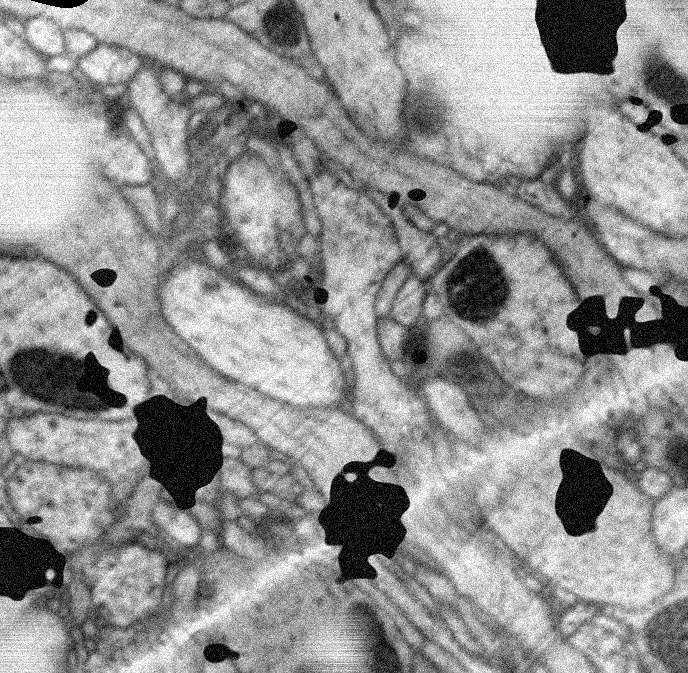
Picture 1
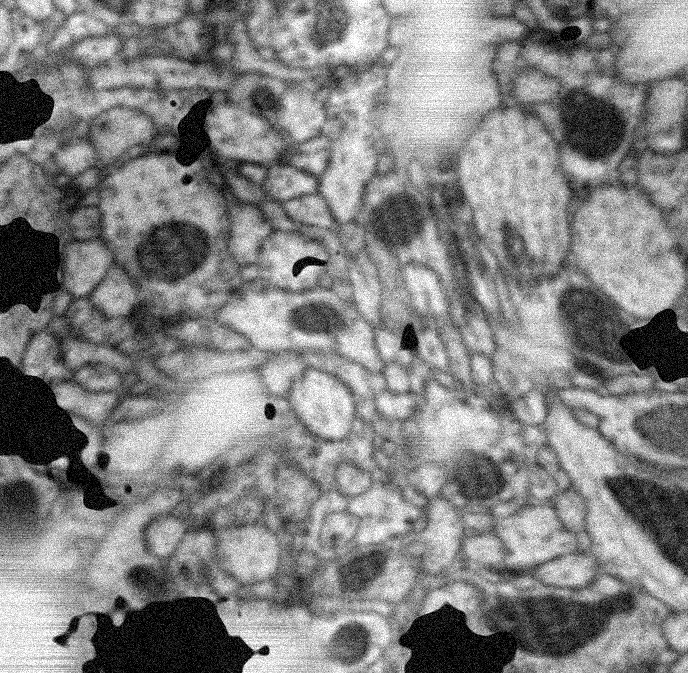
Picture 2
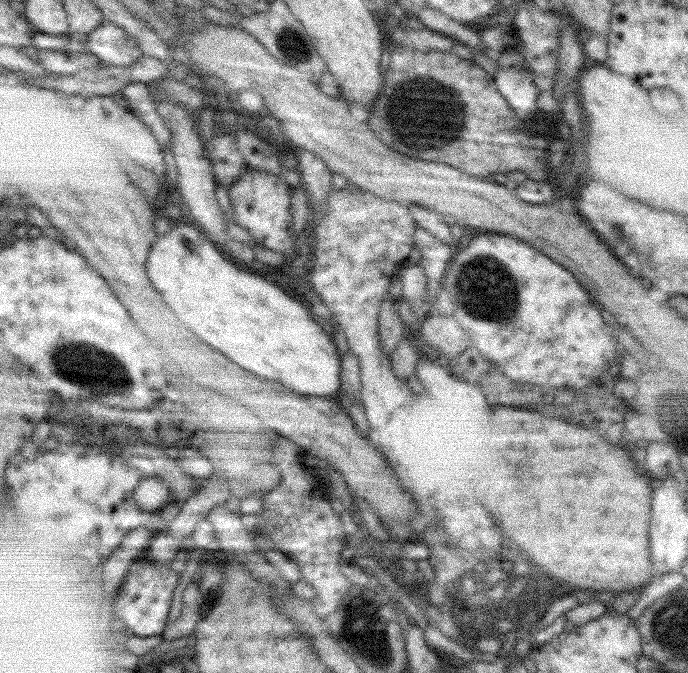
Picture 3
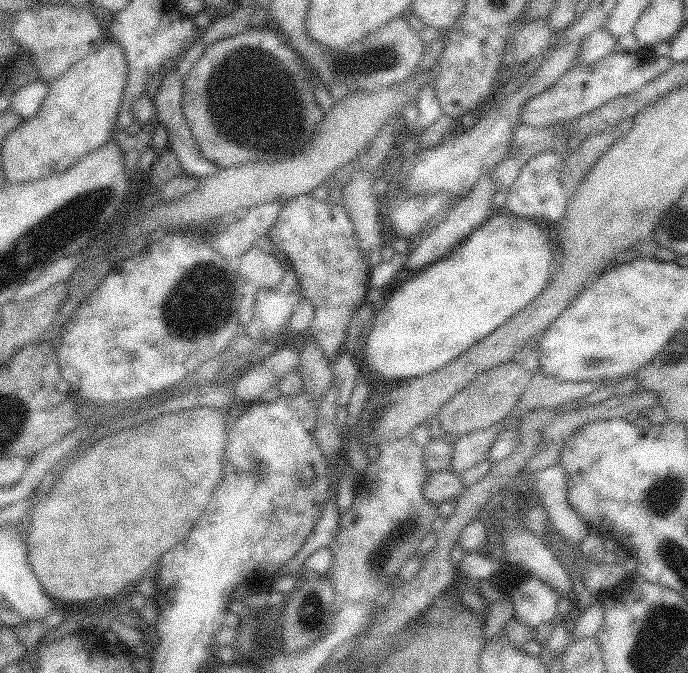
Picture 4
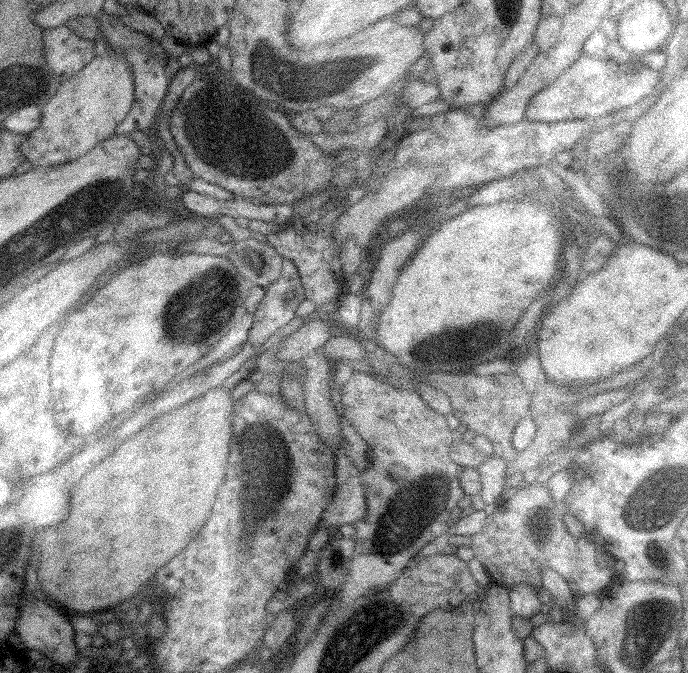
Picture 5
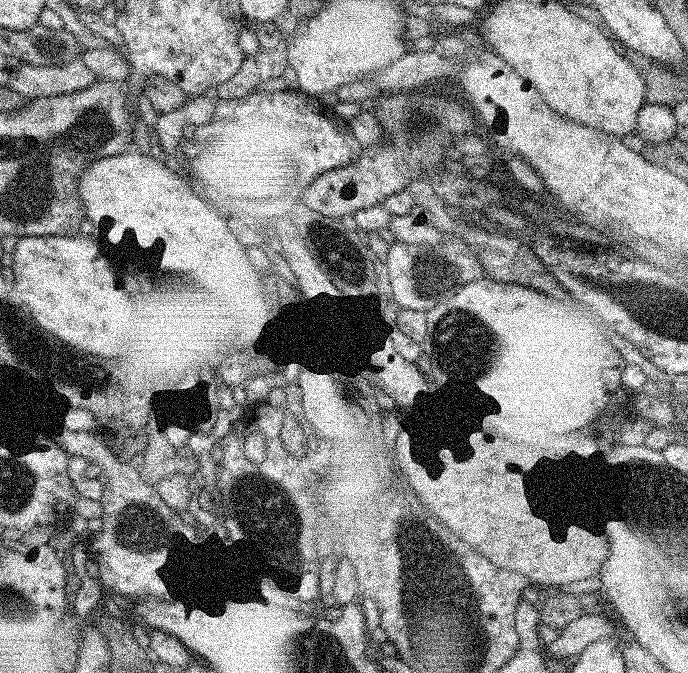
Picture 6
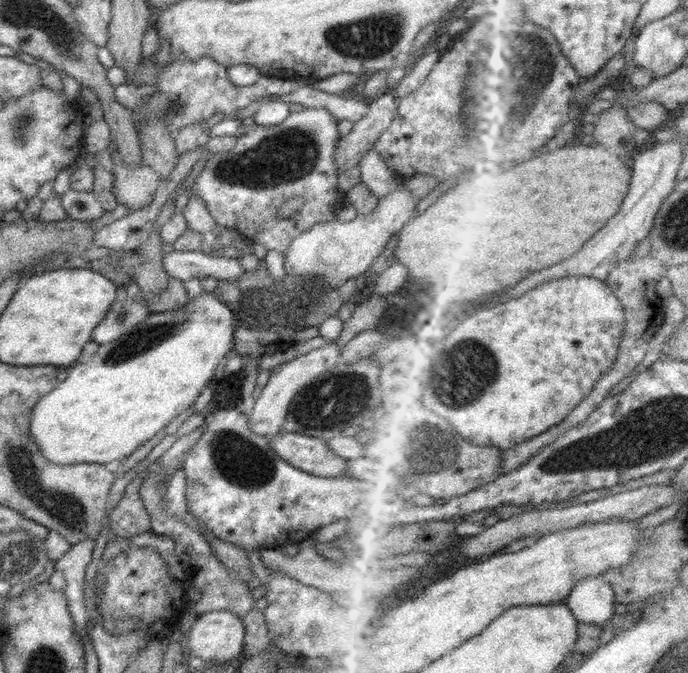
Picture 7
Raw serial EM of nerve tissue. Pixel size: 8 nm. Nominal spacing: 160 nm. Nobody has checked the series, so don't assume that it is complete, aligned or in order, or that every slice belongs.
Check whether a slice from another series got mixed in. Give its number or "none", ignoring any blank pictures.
2

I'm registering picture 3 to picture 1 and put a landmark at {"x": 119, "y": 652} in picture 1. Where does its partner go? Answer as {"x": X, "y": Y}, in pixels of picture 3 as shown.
{"x": 130, "y": 658}

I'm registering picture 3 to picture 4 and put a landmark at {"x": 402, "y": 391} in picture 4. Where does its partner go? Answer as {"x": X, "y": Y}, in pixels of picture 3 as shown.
{"x": 286, "y": 390}

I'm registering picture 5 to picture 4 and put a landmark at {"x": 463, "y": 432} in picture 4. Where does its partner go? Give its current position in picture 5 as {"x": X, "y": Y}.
{"x": 471, "y": 435}

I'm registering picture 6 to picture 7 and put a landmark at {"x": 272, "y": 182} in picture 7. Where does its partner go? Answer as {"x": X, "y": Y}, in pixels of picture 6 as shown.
{"x": 259, "y": 481}

